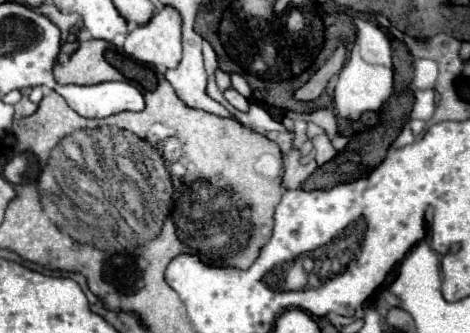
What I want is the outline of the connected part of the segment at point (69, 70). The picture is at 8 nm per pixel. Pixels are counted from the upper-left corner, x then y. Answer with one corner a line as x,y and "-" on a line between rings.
86,40
66,60
62,52
54,66
54,78
58,84
98,84
106,81
123,81
124,76
106,62
104,50
108,42

